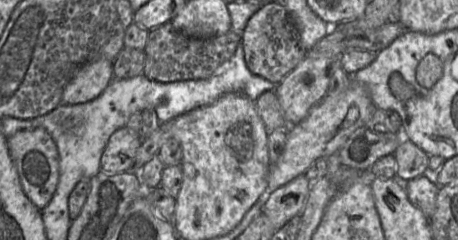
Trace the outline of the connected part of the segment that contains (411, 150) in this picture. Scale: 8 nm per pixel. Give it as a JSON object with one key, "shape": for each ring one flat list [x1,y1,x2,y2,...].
{"shape":[[402,139,393,156,396,159,396,178,400,181,422,176,428,168,429,155,407,139]]}

